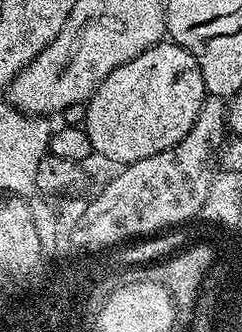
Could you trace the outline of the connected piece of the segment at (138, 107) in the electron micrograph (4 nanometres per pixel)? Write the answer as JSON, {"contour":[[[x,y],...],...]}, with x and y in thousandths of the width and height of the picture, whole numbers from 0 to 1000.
{"contour":[[[674,123],[616,142],[579,172],[545,172],[496,208],[463,208],[421,253],[388,271],[355,310],[347,392],[388,440],[388,467],[426,467],[483,497],[558,491],[595,473],[628,473],[711,437],[727,437],[793,389],[826,340],[835,310],[860,292],[826,196],[777,148],[715,123]]]}

